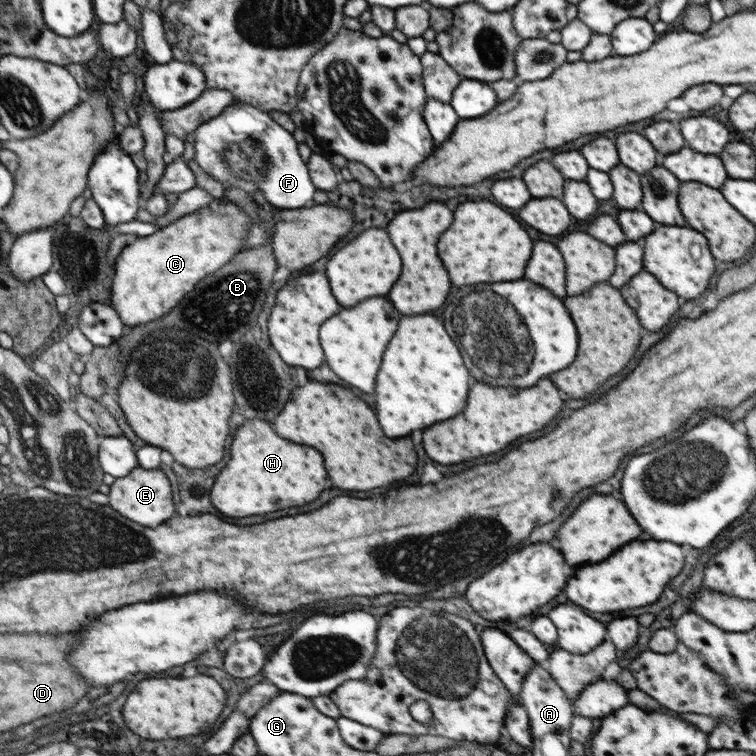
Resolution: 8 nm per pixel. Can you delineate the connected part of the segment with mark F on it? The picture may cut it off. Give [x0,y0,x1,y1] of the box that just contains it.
[194,102,315,209]

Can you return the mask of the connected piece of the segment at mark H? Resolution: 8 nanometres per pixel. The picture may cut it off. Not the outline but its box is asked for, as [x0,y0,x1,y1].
[212,420,328,516]

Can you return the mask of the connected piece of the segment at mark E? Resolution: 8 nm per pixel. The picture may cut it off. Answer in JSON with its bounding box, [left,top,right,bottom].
[108,468,174,528]

